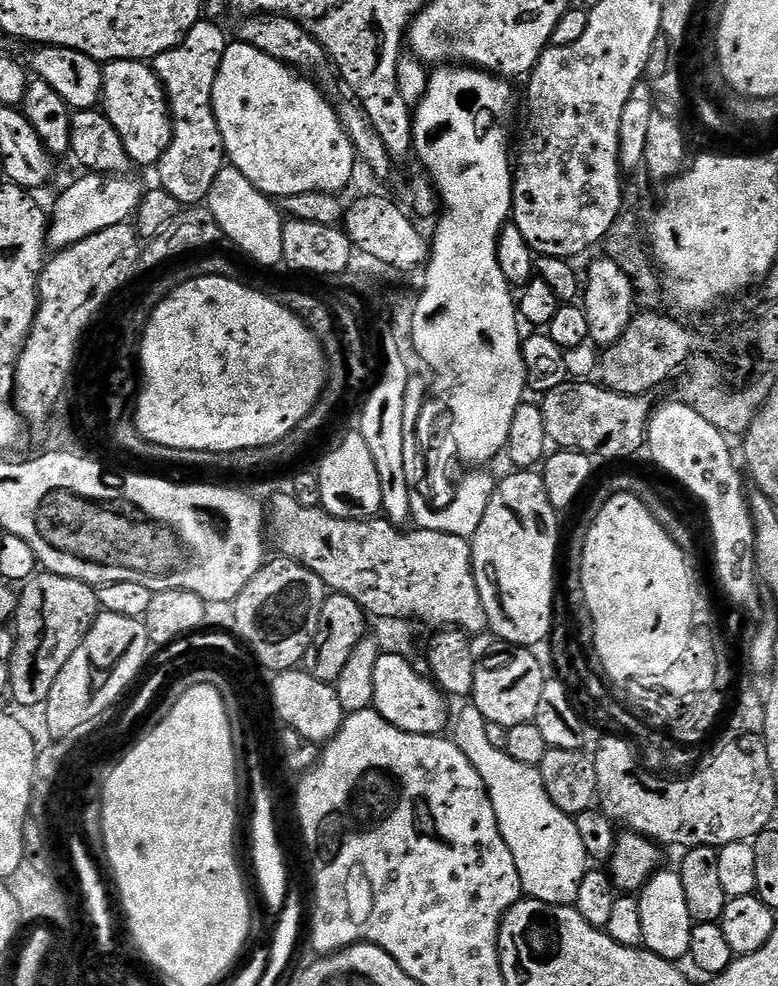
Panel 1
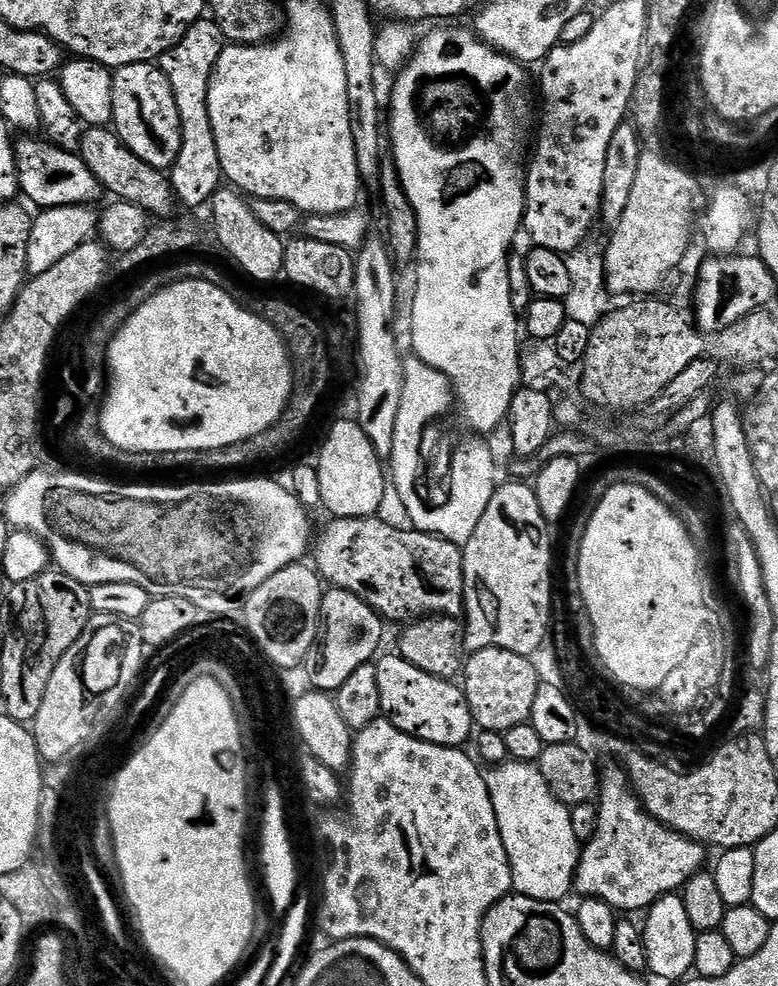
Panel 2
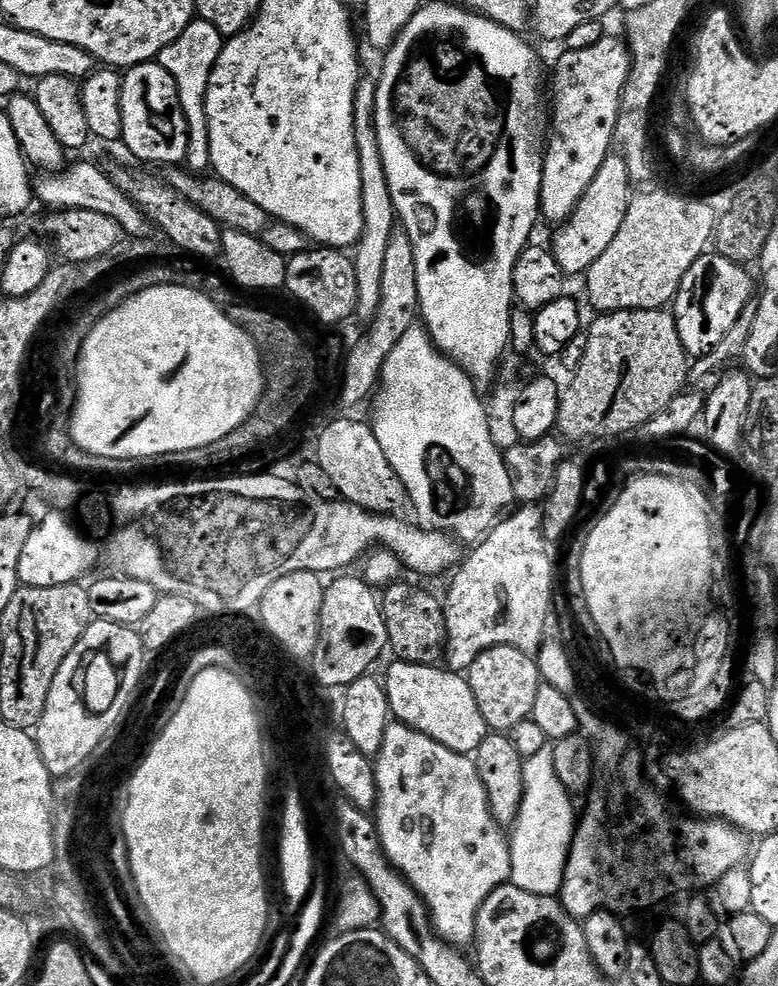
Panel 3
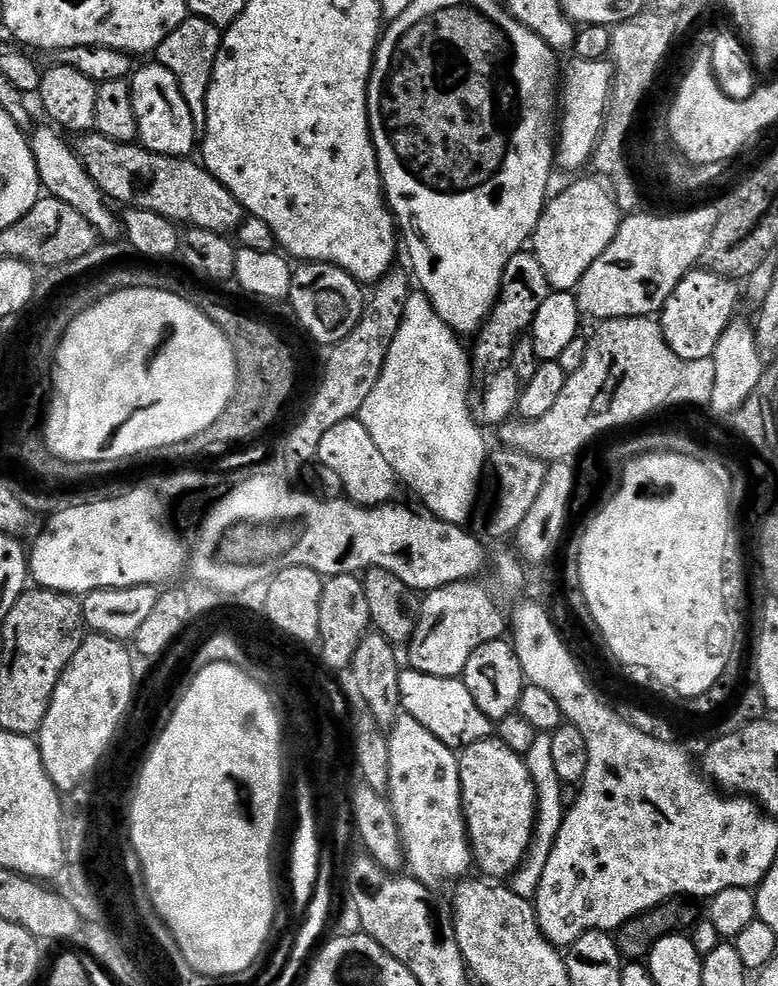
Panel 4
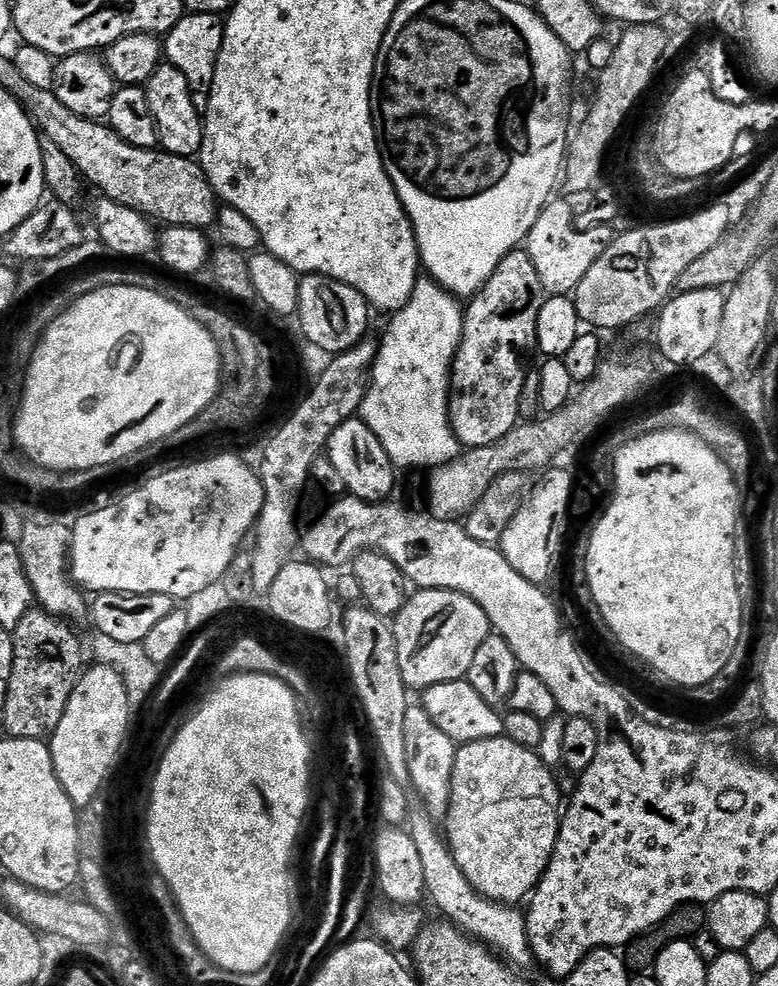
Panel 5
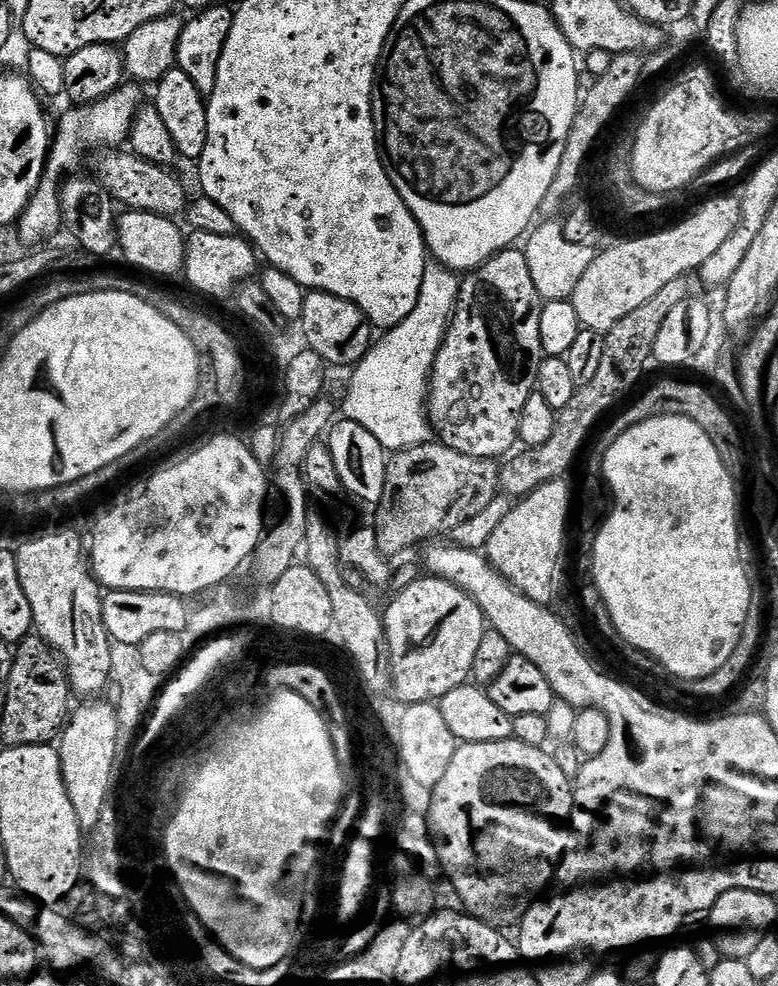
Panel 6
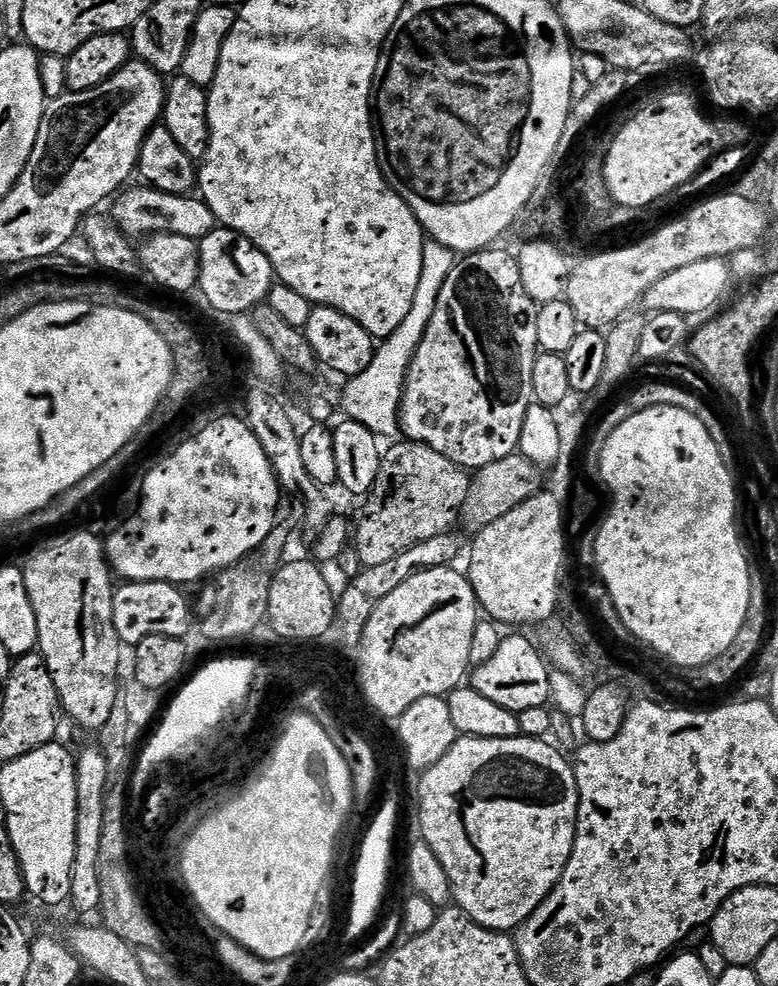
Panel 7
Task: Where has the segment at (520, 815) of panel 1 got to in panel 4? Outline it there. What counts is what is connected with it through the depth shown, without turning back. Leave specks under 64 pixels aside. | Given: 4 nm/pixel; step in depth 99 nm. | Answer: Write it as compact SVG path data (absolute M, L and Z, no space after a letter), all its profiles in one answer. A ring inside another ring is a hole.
M537 735L534 746L530 746L526 757L528 769L536 787L536 830L532 833L532 841L528 847L528 853L524 855L524 863L510 877L510 887L514 894L518 894L527 900L532 900L535 897L538 886L542 882L542 870L546 870L546 862L550 862L552 847L556 841L558 830L564 821L566 811L561 799L560 779L558 773L554 770L554 758L550 754L551 745L551 735Z

